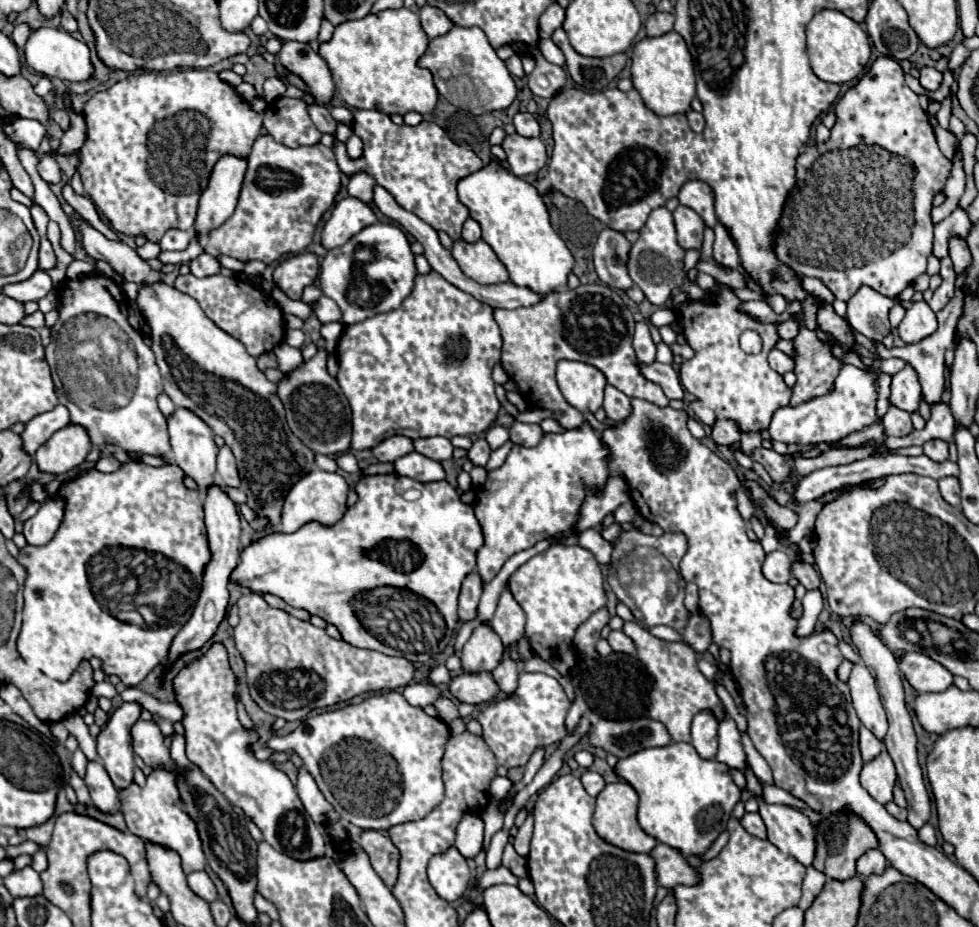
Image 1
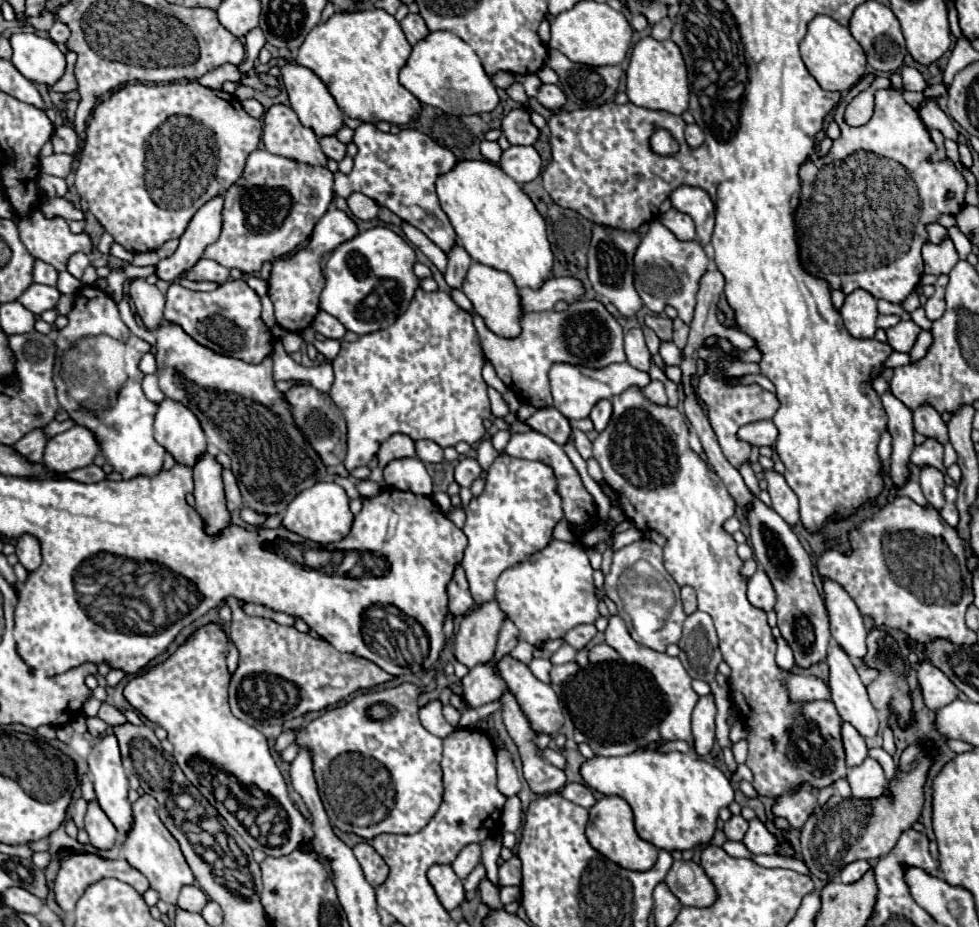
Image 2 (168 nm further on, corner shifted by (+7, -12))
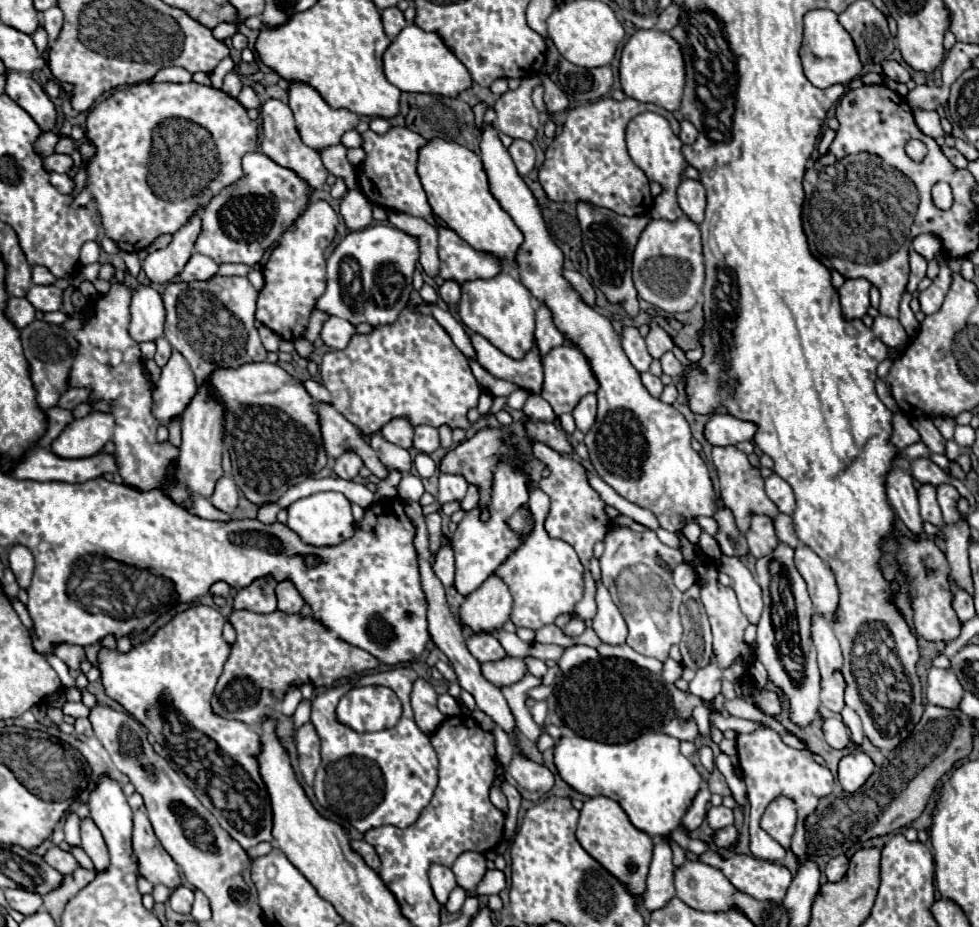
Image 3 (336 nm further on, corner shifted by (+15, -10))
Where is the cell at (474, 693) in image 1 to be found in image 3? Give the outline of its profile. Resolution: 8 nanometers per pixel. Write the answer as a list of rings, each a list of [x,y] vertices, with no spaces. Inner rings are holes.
[[[505,657],[501,661],[495,663],[481,663],[481,673],[485,673],[485,679],[489,683],[493,683],[497,689],[501,687],[509,687],[517,681],[521,681],[521,677],[527,673],[527,667],[523,663],[523,659],[517,657]]]

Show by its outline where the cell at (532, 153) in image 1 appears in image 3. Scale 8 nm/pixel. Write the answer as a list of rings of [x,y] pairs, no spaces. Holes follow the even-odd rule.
[[[515,139],[509,147],[509,155],[511,155],[519,175],[527,175],[535,167],[535,149],[529,141]]]

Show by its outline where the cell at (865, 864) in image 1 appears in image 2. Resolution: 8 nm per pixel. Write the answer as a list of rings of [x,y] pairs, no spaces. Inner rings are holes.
[[[853,861],[853,863],[849,863],[849,865],[845,865],[845,867],[841,869],[839,879],[841,879],[843,883],[855,883],[857,879],[861,879],[861,875],[863,875],[867,869],[871,869],[871,865],[869,865],[867,861]]]

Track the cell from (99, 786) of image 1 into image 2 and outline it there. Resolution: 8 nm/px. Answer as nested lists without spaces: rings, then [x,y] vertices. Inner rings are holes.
[[[97,801],[89,803],[87,815],[85,815],[85,831],[89,835],[89,843],[101,851],[111,849],[117,841],[117,829],[107,819],[107,815],[97,805]]]

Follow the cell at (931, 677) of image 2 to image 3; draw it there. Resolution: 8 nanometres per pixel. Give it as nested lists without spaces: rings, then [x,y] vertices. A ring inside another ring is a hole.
[[[929,667],[925,695],[927,695],[929,703],[953,709],[953,707],[957,707],[957,703],[963,695],[963,687],[949,669]]]

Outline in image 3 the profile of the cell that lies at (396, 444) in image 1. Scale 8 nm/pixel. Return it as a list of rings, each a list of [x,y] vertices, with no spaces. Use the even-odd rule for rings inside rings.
[[[391,419],[383,429],[381,429],[381,437],[385,437],[385,441],[399,445],[403,449],[411,449],[411,441],[413,441],[413,427],[409,425],[407,419]]]

